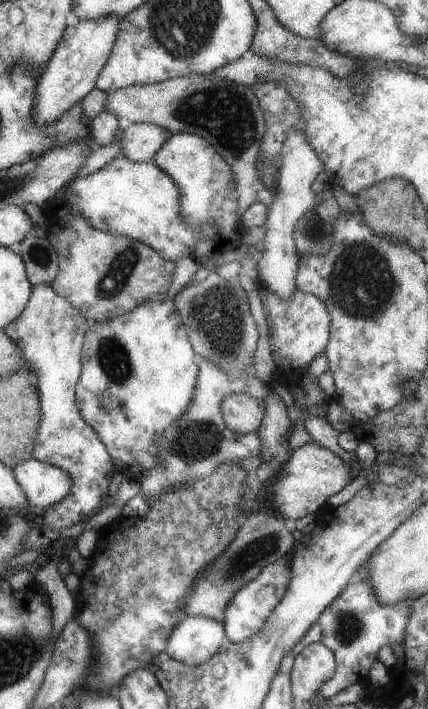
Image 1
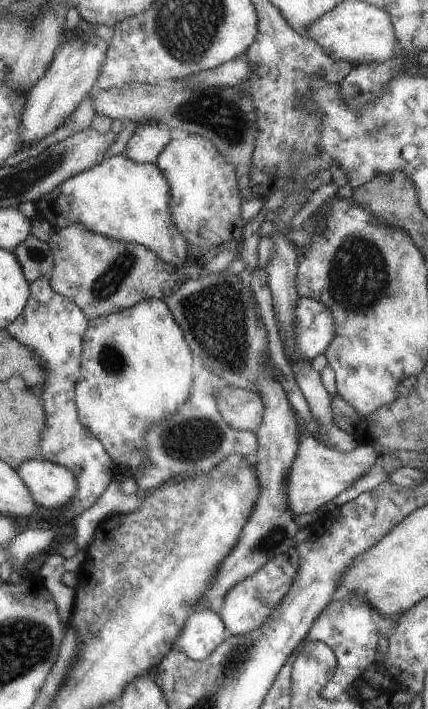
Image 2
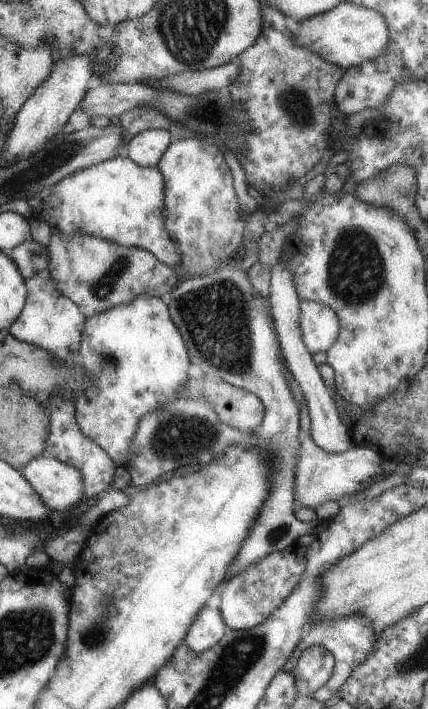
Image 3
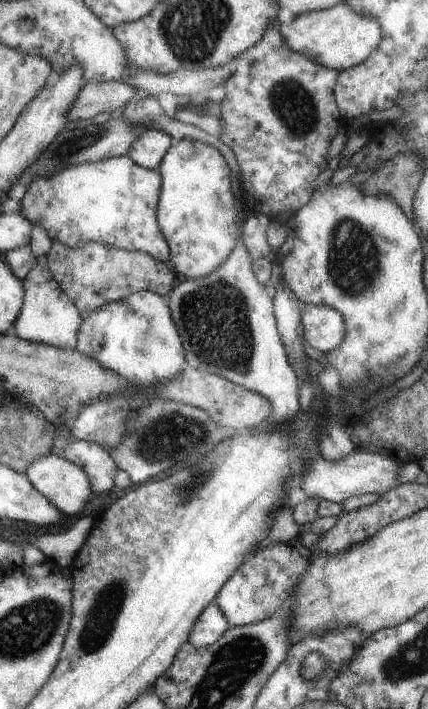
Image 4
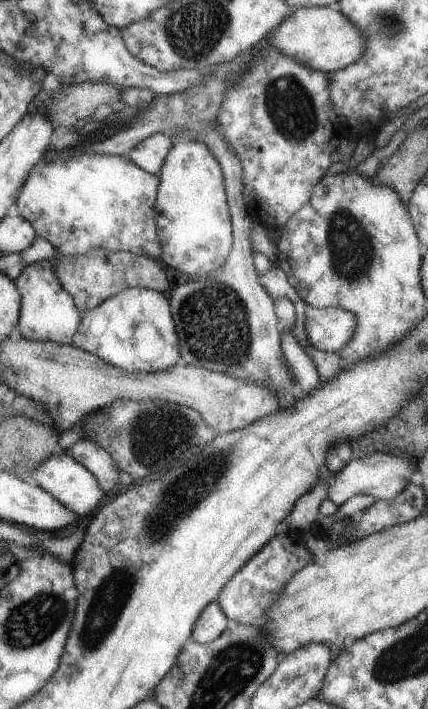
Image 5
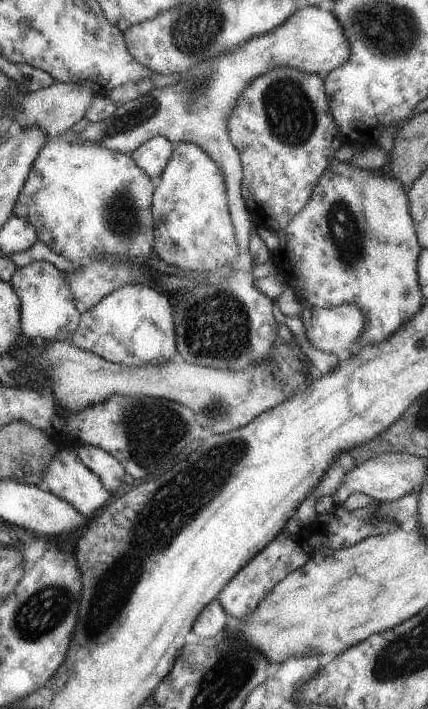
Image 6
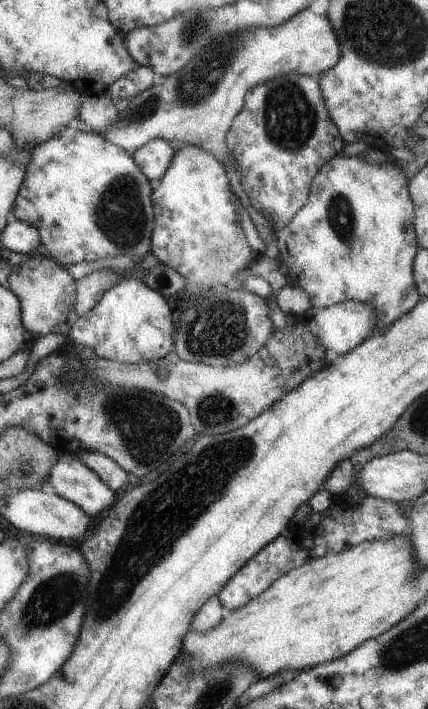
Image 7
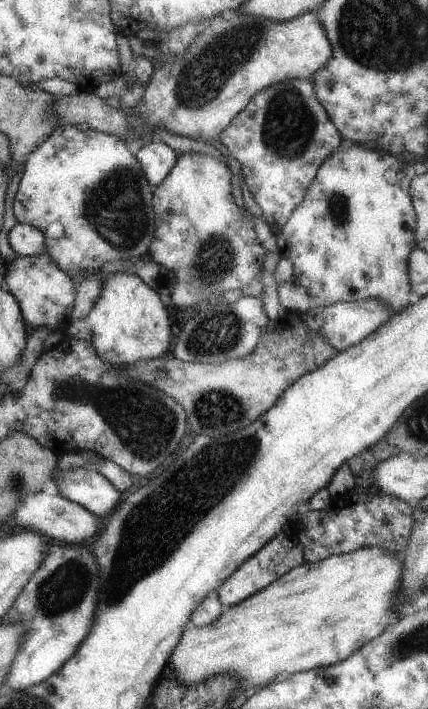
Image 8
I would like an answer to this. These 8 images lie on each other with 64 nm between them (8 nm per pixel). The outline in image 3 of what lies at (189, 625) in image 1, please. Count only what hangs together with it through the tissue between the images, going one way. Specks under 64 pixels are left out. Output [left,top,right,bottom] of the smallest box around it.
[182,606,230,654]

